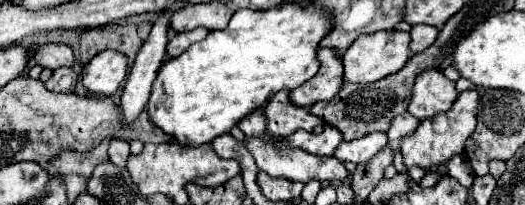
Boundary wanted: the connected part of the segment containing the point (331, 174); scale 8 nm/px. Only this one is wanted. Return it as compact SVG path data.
M255 136L255 138L245 138L245 148L253 154L259 170L267 172L269 176L279 176L279 178L287 178L287 180L297 180L307 184L309 180L329 180L329 182L341 182L345 176L349 176L349 172L345 170L345 166L333 158L333 156L313 156L309 152L303 152L299 148L291 148L279 142L279 138L265 138L265 136Z

